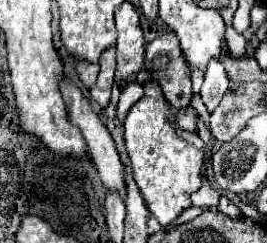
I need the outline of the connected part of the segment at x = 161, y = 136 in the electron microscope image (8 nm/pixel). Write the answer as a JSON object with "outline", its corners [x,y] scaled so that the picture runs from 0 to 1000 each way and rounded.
{"outline":[[[558,333],[536,342],[543,391],[483,449],[468,523],[468,613],[491,663],[498,737],[543,811],[551,860],[588,893],[603,934],[633,934],[693,860],[708,860],[715,794],[757,765],[757,679],[768,588],[738,547],[663,523],[655,449],[618,424],[603,366]]]}

